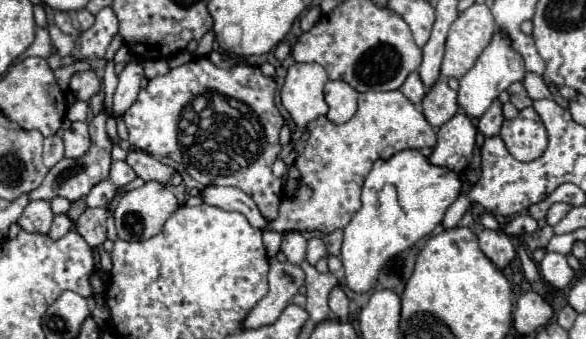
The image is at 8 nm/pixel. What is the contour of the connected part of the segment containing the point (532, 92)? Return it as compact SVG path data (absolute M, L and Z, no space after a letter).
M527 72L526 76L524 76L524 86L526 86L526 90L528 90L528 96L530 96L532 100L550 98L550 100L558 102L562 108L568 108L568 100L566 100L566 98L562 98L560 94L554 94L554 92L550 92L550 88L546 88L544 80L542 80L538 74Z

